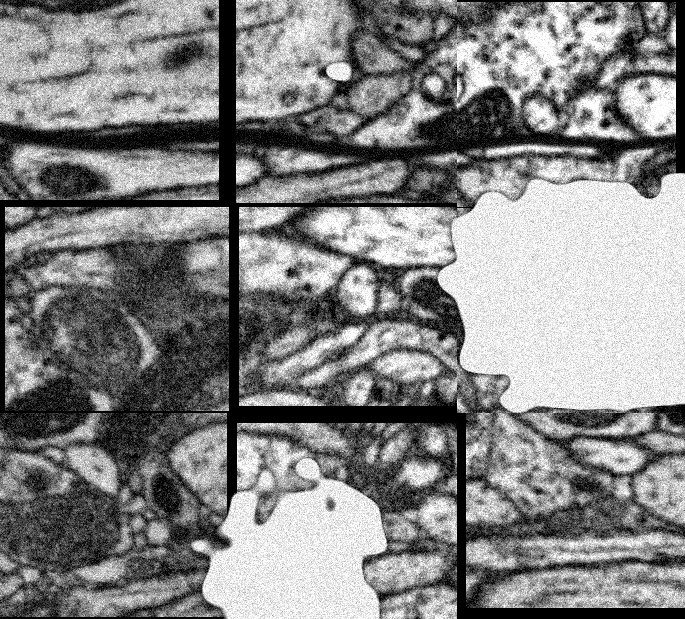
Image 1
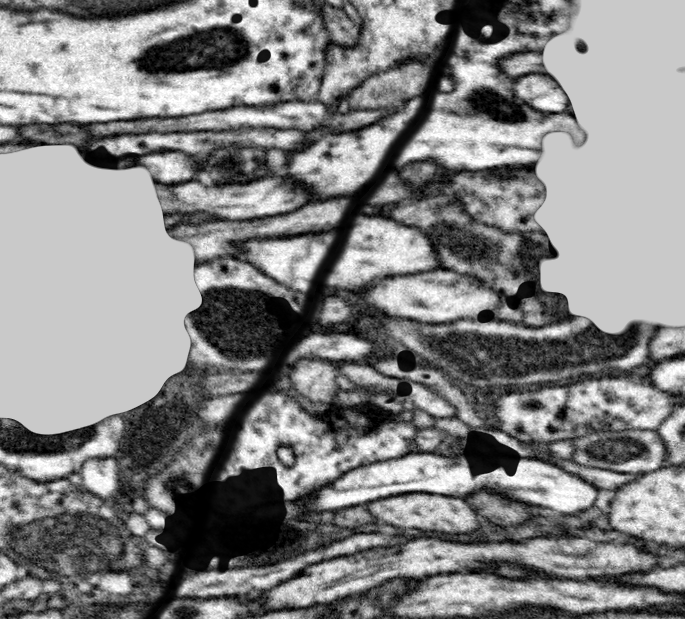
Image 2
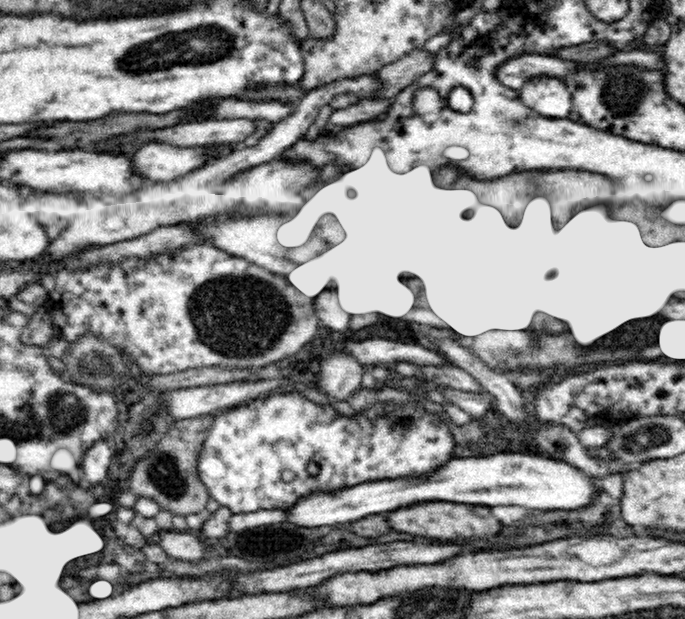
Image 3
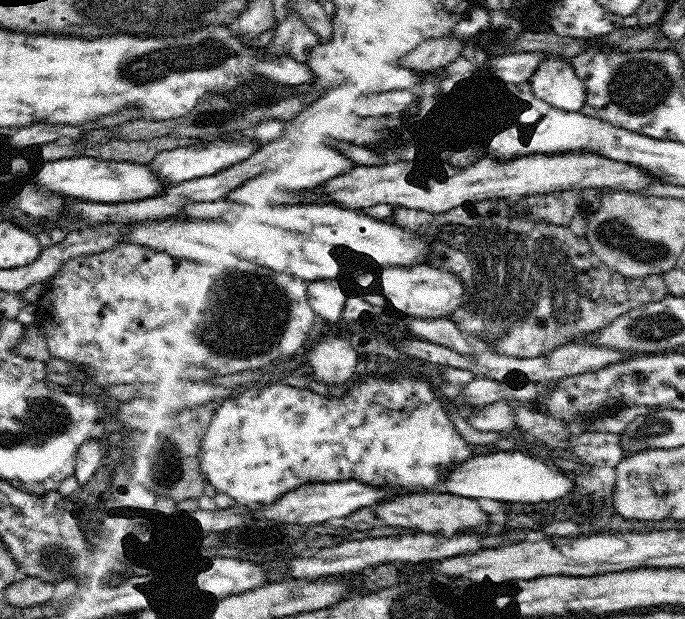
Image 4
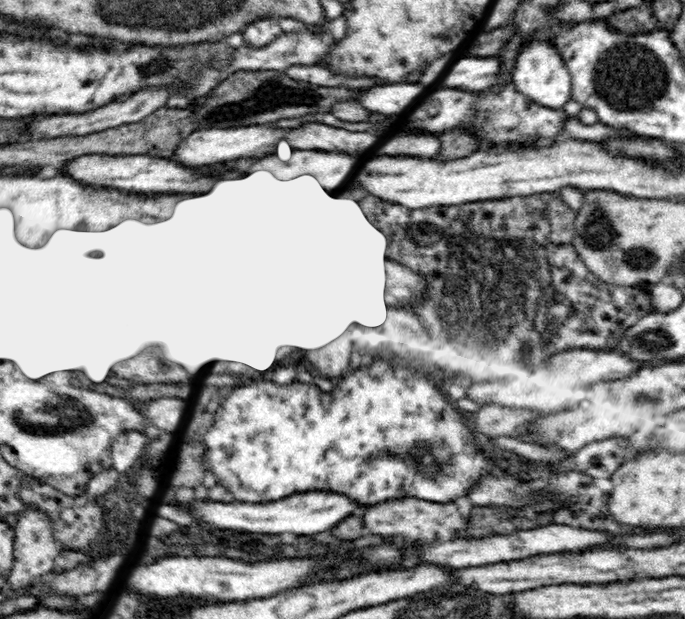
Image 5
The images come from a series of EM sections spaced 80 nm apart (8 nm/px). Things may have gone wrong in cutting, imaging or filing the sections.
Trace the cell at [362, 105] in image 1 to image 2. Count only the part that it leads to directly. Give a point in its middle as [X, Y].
[386, 92]

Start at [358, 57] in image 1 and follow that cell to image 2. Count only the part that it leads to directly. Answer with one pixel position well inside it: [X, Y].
[342, 29]

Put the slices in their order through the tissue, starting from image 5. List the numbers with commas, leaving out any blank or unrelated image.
5, 4, 3, 2, 1

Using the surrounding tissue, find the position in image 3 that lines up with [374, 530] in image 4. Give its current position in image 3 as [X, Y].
[378, 537]

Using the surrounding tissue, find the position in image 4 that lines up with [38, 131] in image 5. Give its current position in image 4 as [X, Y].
[27, 137]

